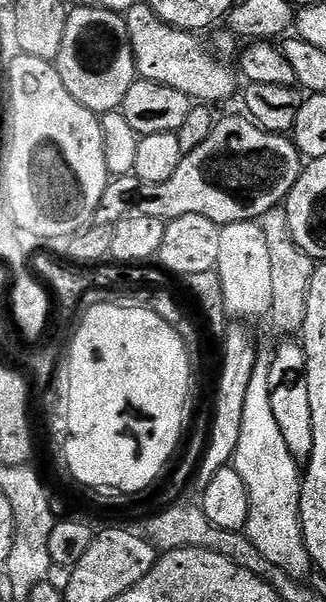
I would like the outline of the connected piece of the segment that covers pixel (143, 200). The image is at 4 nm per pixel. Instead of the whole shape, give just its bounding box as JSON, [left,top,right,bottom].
[95,115,305,227]

